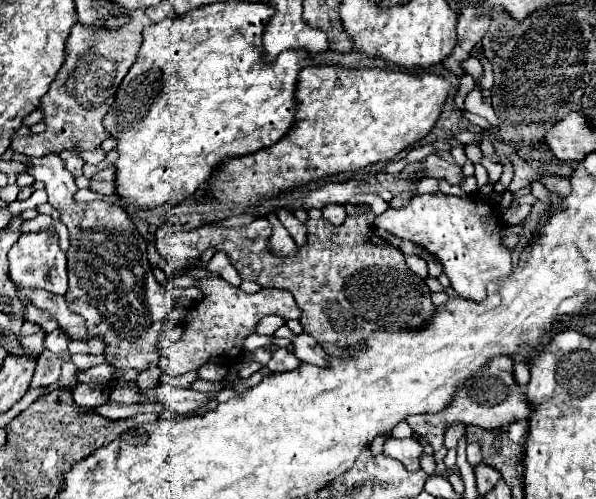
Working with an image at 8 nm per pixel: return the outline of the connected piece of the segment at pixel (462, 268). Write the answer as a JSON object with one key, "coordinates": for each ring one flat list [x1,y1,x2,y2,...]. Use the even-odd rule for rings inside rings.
{"coordinates":[[444,193,416,195,414,201,402,209,388,207,380,217,376,217,376,227,400,239,422,245,438,257,454,291,464,299,484,301,486,285,512,273,512,257,500,243,500,231,494,235,484,231,482,219,476,215,476,201,470,197,462,199]]}

